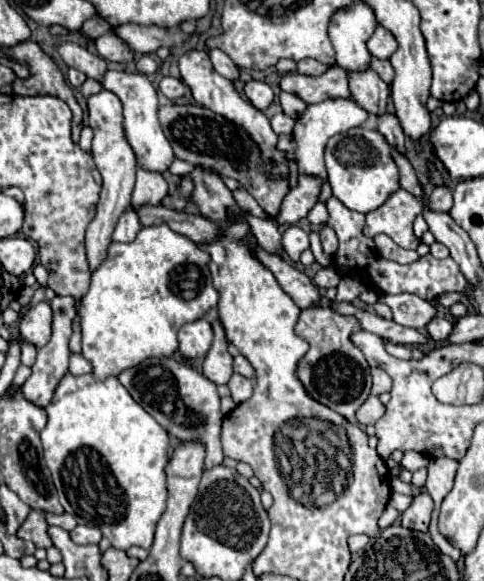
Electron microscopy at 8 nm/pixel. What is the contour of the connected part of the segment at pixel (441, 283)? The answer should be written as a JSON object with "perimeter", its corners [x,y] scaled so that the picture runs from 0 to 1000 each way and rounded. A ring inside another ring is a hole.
{"perimeter":[[[684,339],[676,349],[676,363],[680,363],[680,380],[676,387],[696,401],[700,408],[700,429],[692,435],[692,453],[713,456],[717,470],[729,477],[742,477],[762,497],[783,497],[791,504],[857,504],[870,515],[895,515],[907,511],[915,504],[932,504],[932,501],[952,501],[952,463],[948,456],[924,442],[924,446],[899,446],[895,439],[878,439],[857,453],[845,456],[824,456],[816,449],[800,449],[791,442],[779,442],[771,411],[754,408],[746,401],[750,387],[754,387],[754,370],[717,360],[705,346],[696,346],[692,339]]]}

